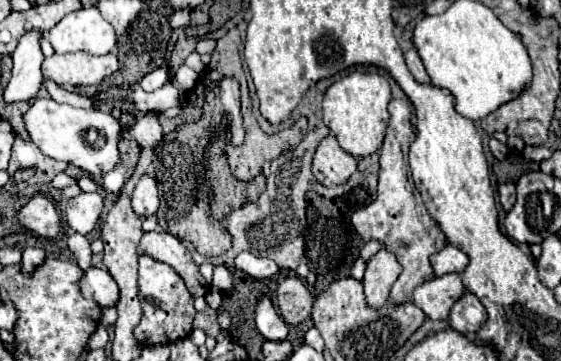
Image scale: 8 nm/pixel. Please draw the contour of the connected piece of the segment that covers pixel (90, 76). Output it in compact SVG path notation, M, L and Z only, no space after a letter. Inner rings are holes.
M70 52L54 54L44 60L42 72L44 78L52 78L60 86L82 86L82 84L100 84L106 76L112 76L120 70L116 54L94 56L88 52Z

